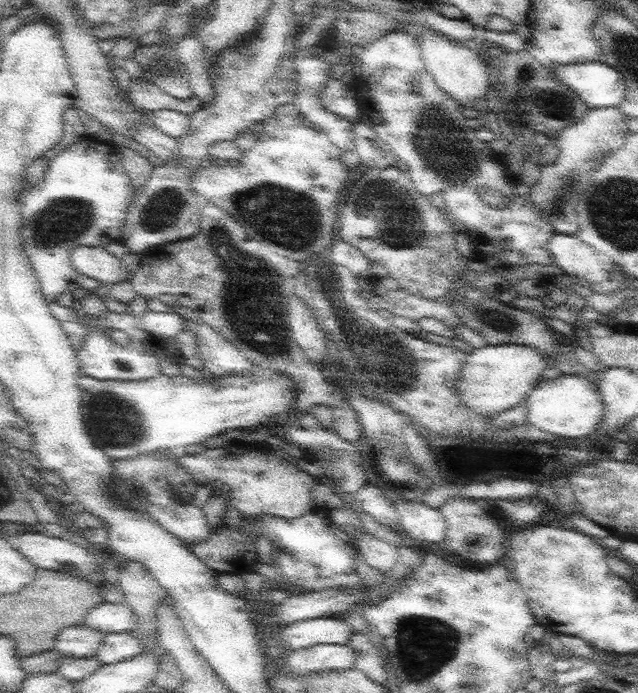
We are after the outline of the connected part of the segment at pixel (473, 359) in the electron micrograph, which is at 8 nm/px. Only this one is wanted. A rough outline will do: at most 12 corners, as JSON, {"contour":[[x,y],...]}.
{"contour":[[474,349],[457,397],[487,417],[523,404],[551,366],[540,350]]}

